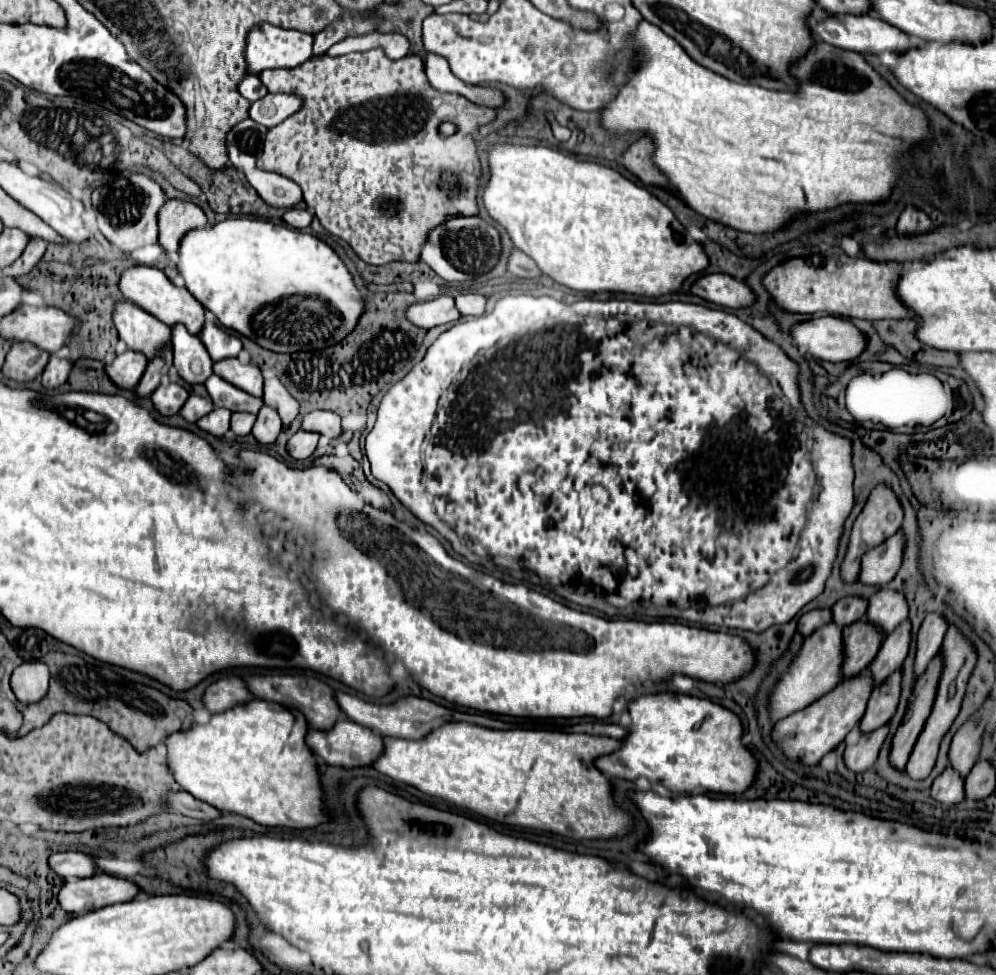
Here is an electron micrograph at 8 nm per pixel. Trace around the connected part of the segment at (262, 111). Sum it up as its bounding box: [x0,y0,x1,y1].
[249,94,301,128]

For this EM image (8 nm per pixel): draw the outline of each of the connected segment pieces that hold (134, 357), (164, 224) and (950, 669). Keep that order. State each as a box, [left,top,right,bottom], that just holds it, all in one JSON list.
[[105,350,147,390],[159,198,209,252],[905,626,975,780]]

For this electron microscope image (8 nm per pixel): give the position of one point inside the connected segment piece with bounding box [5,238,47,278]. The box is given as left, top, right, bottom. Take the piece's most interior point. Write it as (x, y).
(36, 249)

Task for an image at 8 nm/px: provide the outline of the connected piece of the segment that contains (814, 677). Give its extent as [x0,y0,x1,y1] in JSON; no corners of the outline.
[767,622,843,722]

